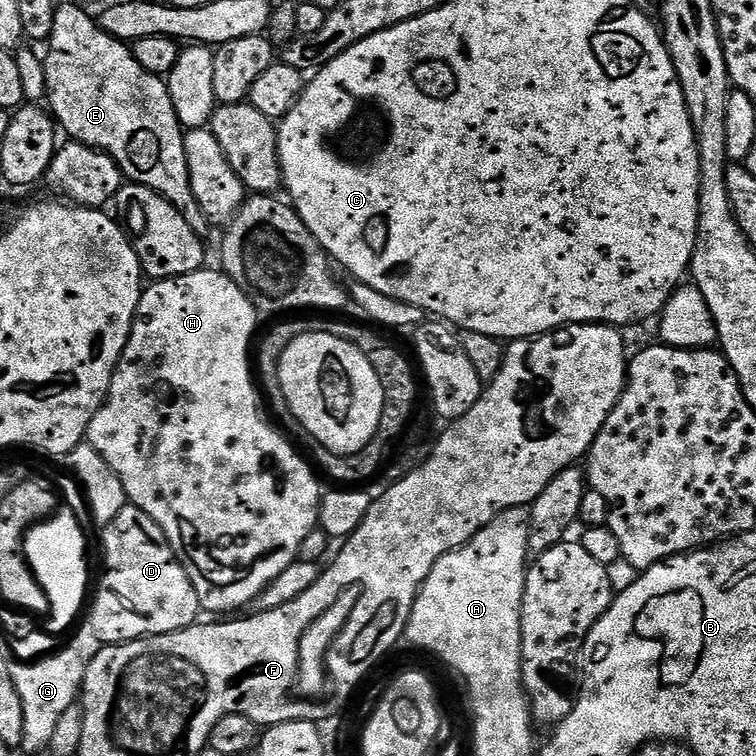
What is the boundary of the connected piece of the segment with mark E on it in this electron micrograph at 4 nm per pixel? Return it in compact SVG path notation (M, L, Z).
M61 3L57 7L54 30L46 41L46 47L48 56L43 57L48 91L46 104L63 135L65 132L68 135L65 137L75 143L97 148L114 158L125 181L159 192L176 207L182 218L186 218L186 222L190 222L194 234L207 237L210 221L202 206L198 206L198 198L194 198L194 190L190 186L184 149L185 129L178 114L174 114L174 102L168 93L167 83L153 72L146 71L125 41L103 32L99 23L93 17L91 20L76 4Z

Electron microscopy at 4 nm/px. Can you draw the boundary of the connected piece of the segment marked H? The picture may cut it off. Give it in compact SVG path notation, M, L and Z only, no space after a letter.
M201 270L185 276L175 276L169 280L158 280L149 283L141 291L132 333L112 375L108 396L98 414L94 414L90 422L86 440L94 446L94 450L98 450L98 454L102 454L102 458L106 458L110 470L118 474L118 479L122 481L122 490L126 490L128 495L129 505L150 514L150 518L158 522L198 594L201 609L205 613L236 614L239 613L236 612L239 608L244 608L247 604L249 607L262 594L262 590L266 590L266 586L270 586L270 582L274 582L278 574L282 574L282 570L286 570L286 566L290 566L299 557L306 534L310 534L318 527L322 487L320 488L319 482L316 481L317 473L313 465L297 451L293 441L283 431L275 427L272 429L260 413L262 400L254 383L250 352L248 356L248 347L251 346L252 335L256 332L256 316L258 317L258 310L252 304L252 297L246 295L229 276L224 275L223 271L208 271Z

